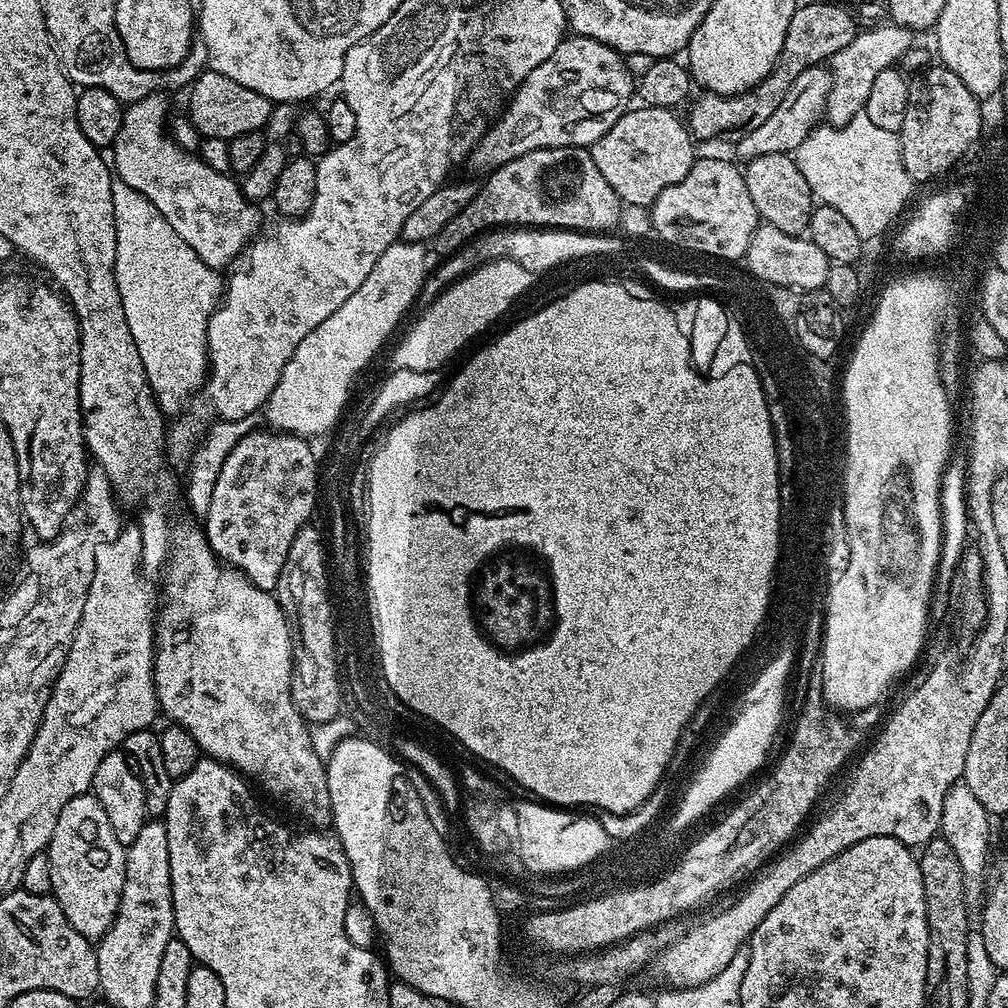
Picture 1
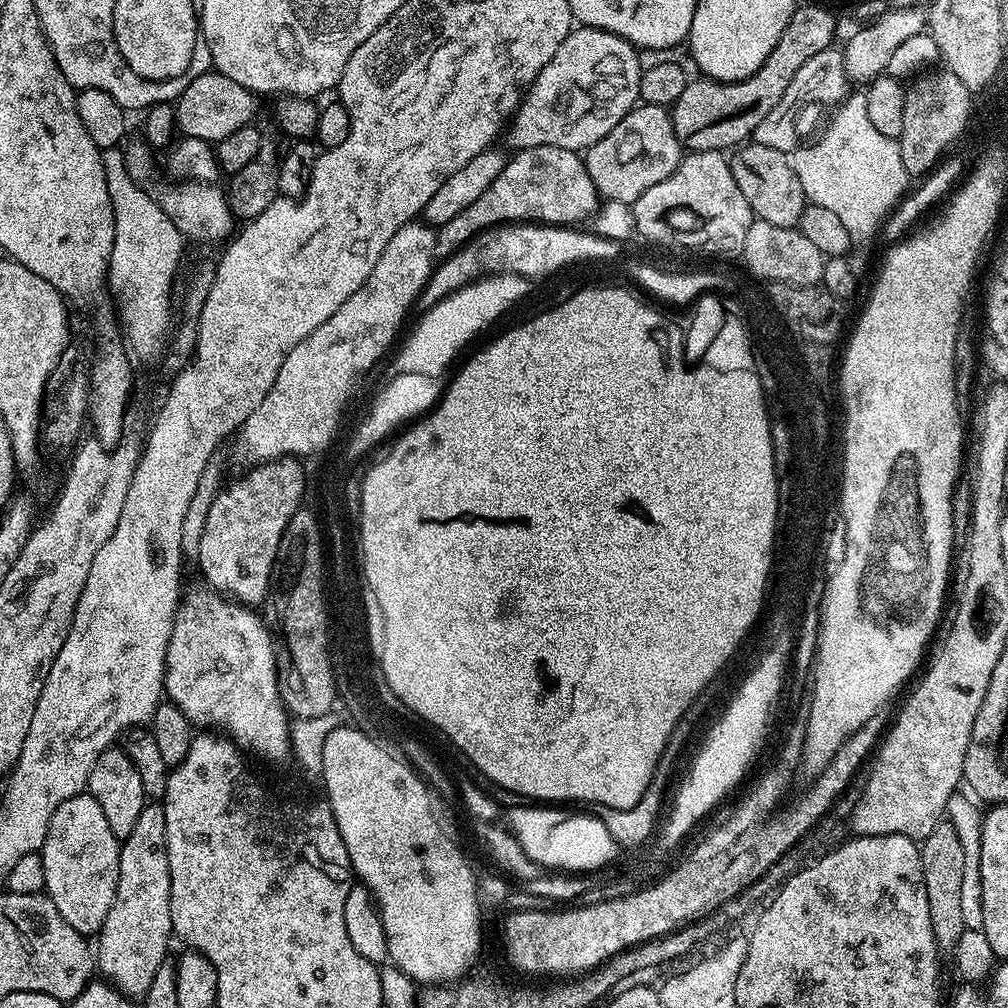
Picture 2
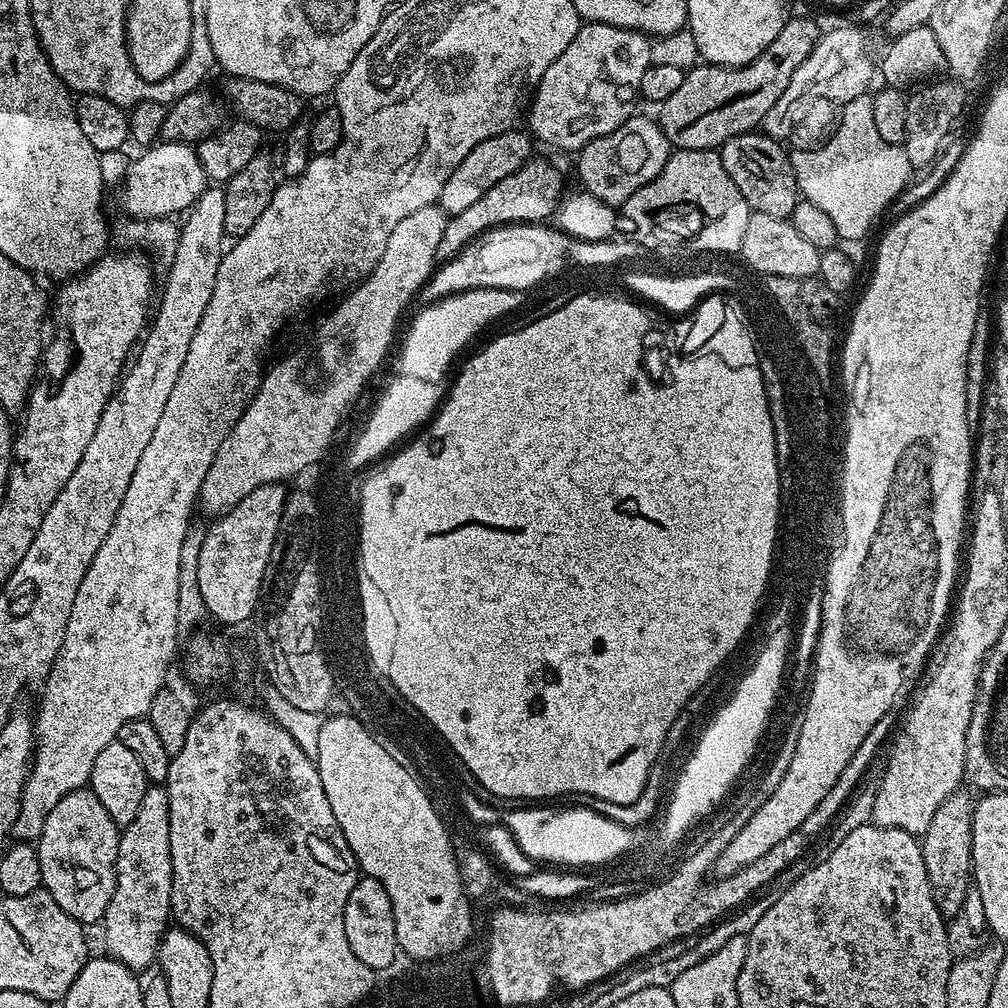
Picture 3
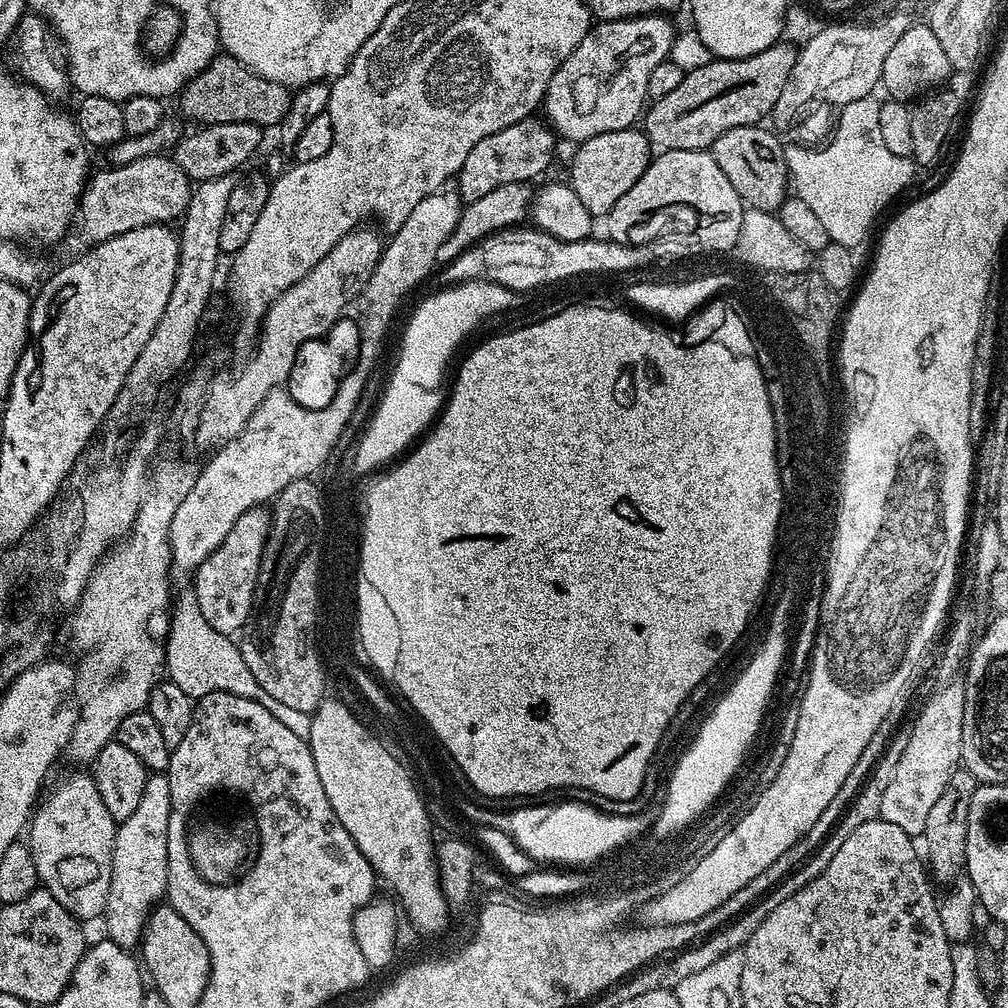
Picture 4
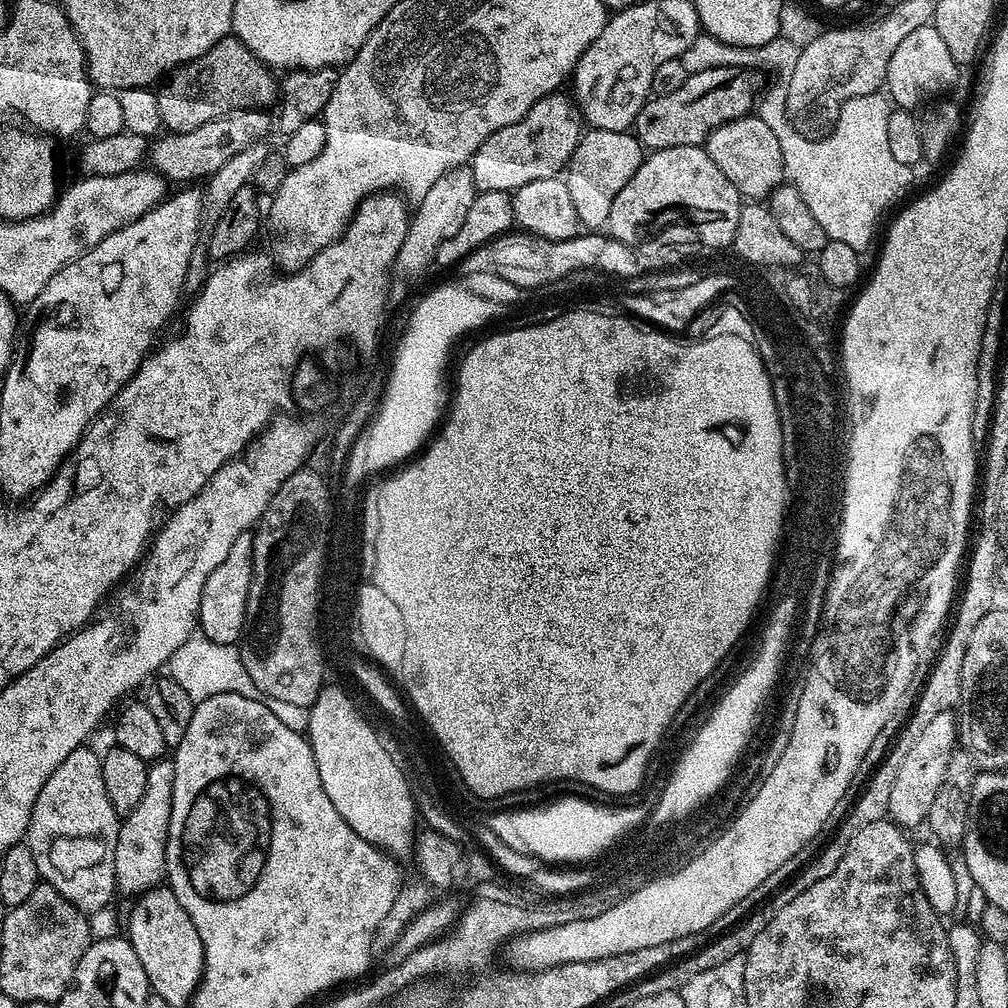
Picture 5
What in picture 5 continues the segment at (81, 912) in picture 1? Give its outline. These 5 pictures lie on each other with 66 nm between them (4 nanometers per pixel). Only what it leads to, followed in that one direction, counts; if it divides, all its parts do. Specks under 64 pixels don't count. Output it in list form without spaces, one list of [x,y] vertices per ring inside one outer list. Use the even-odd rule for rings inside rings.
[[[88,746],[75,748],[70,754],[70,758],[66,758],[66,762],[62,762],[58,766],[58,770],[54,770],[54,774],[50,774],[50,778],[46,778],[46,782],[42,786],[42,790],[38,794],[38,798],[34,802],[34,810],[30,814],[30,822],[26,833],[26,843],[29,850],[34,854],[34,862],[38,862],[38,870],[43,883],[54,886],[54,890],[58,890],[58,894],[62,894],[62,898],[66,898],[70,903],[79,908],[85,914],[93,914],[92,912],[100,912],[112,900],[112,895],[117,895],[116,875],[114,874],[114,846],[118,846],[118,834],[120,833],[120,820],[117,817],[114,806],[110,806],[110,798],[106,795],[106,782],[102,782],[102,766],[100,765],[101,753],[91,752]]]

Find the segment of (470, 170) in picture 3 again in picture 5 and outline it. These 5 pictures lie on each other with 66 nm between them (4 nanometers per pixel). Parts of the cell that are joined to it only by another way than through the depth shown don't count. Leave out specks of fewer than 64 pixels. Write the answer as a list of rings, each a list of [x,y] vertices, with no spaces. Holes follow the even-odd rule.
[[[557,90],[543,96],[538,102],[534,102],[532,109],[522,119],[514,122],[514,126],[502,126],[502,130],[490,134],[490,138],[486,138],[482,146],[478,146],[478,150],[470,161],[477,193],[507,192],[512,194],[516,189],[536,179],[559,177],[567,169],[568,159],[574,154],[582,135],[582,120],[578,115],[577,105],[571,99],[568,101],[562,93],[563,91]]]

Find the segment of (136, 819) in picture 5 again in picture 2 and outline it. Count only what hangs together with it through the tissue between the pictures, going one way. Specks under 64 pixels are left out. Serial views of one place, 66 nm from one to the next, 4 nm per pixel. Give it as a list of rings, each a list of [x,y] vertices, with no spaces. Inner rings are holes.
[[[160,802],[145,803],[138,823],[130,830],[130,838],[120,845],[120,861],[118,862],[118,886],[116,897],[110,906],[110,914],[106,914],[106,922],[102,922],[98,939],[94,944],[94,960],[98,965],[101,977],[107,978],[112,987],[129,998],[143,998],[150,990],[150,982],[154,982],[154,974],[158,974],[158,966],[169,959],[168,939],[174,933],[170,922],[170,862],[166,846],[166,814]]]

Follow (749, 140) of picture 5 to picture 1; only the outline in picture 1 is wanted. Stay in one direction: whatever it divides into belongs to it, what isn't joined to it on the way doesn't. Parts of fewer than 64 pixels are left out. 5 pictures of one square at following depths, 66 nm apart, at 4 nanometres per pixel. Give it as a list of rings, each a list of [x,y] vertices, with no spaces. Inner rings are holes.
[[[786,152],[762,154],[747,161],[742,171],[746,190],[750,190],[750,198],[754,201],[756,213],[760,215],[761,221],[770,226],[778,226],[778,230],[791,236],[804,236],[812,217],[814,197],[802,170],[798,170],[795,159]]]

